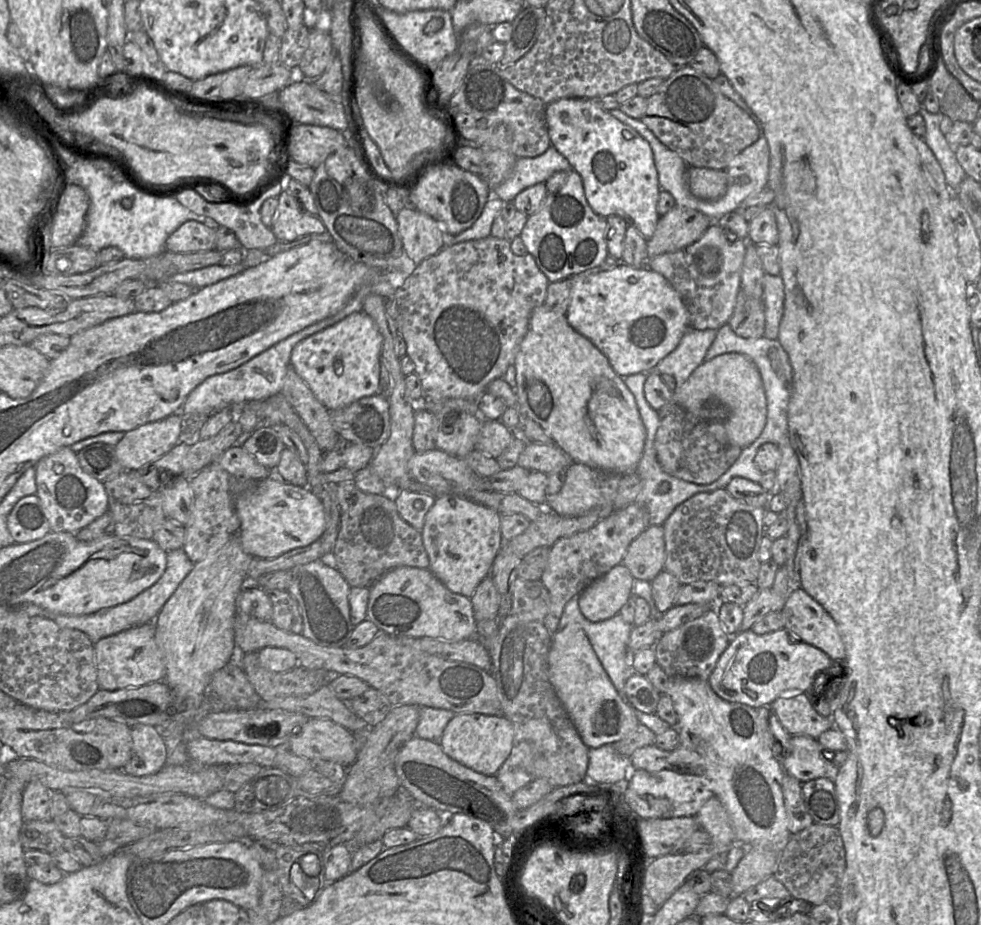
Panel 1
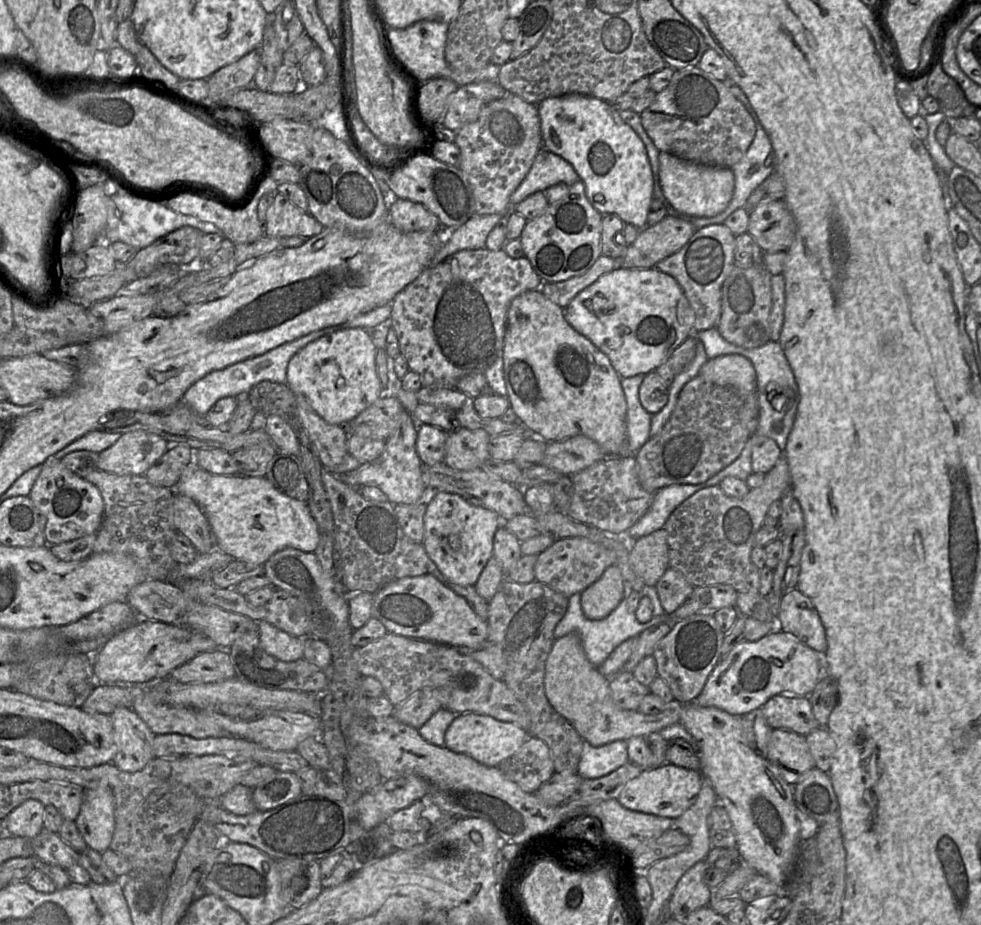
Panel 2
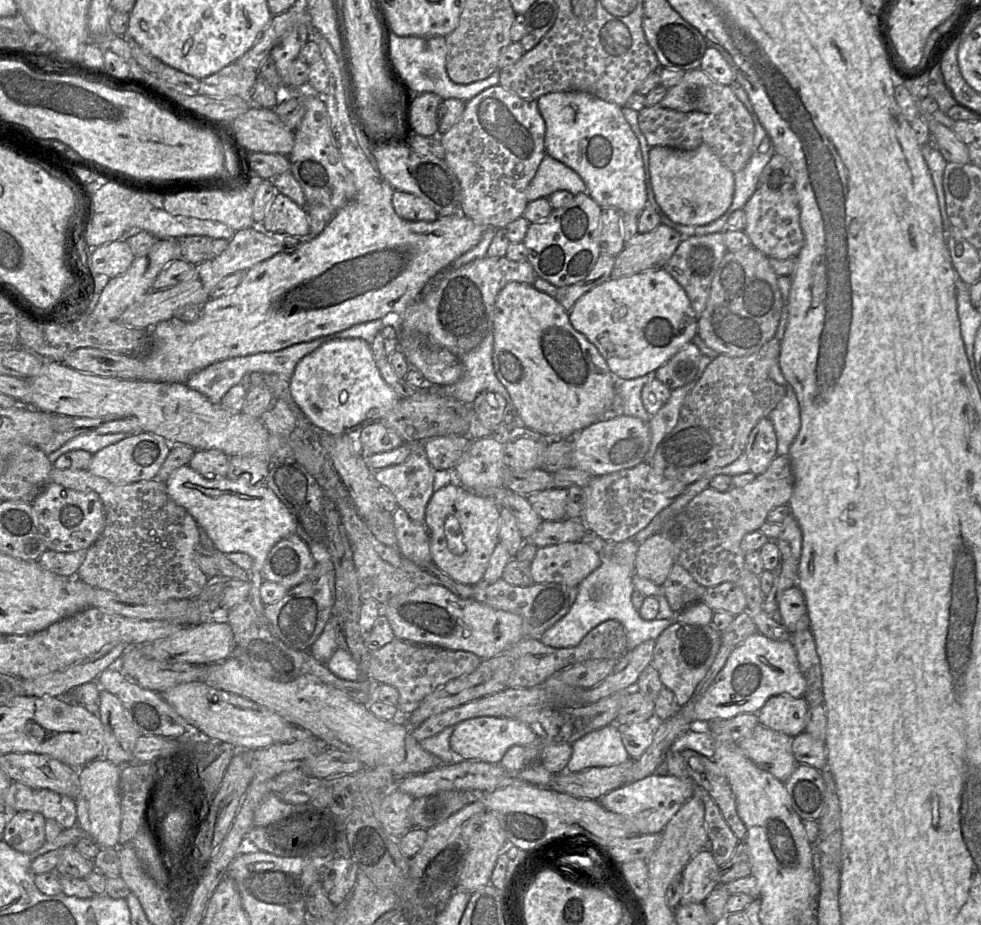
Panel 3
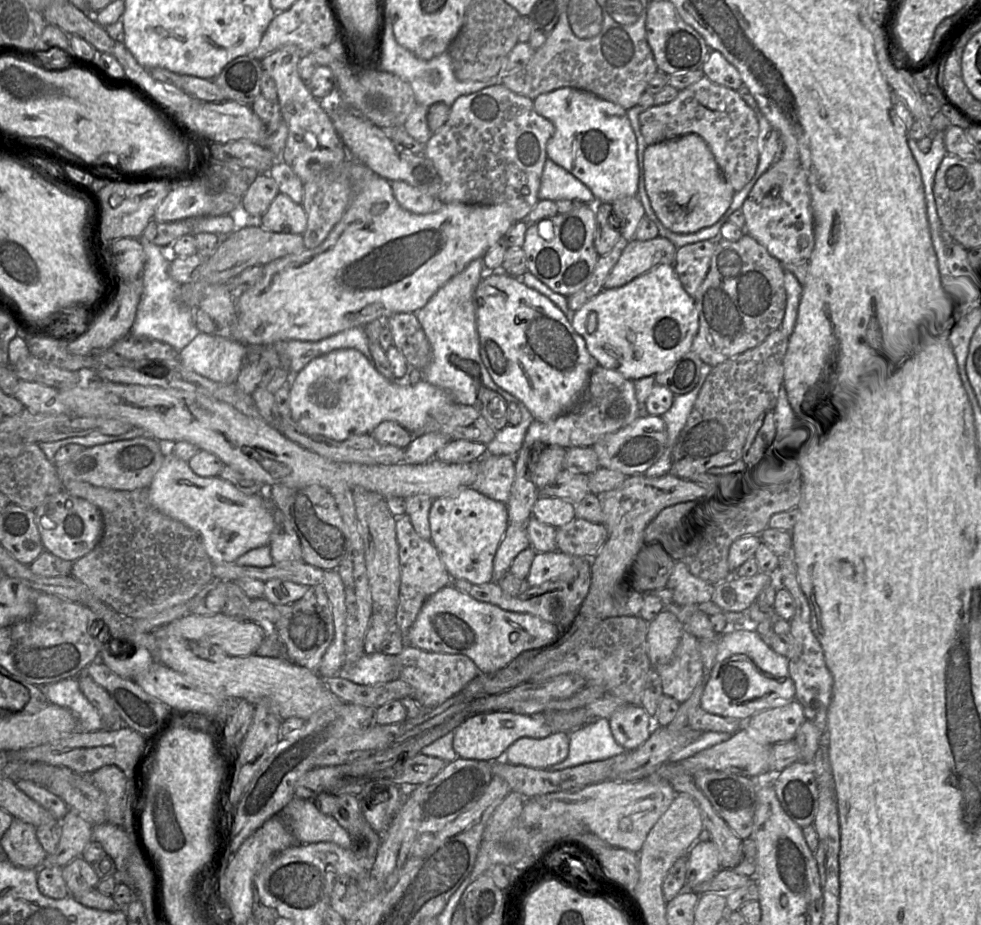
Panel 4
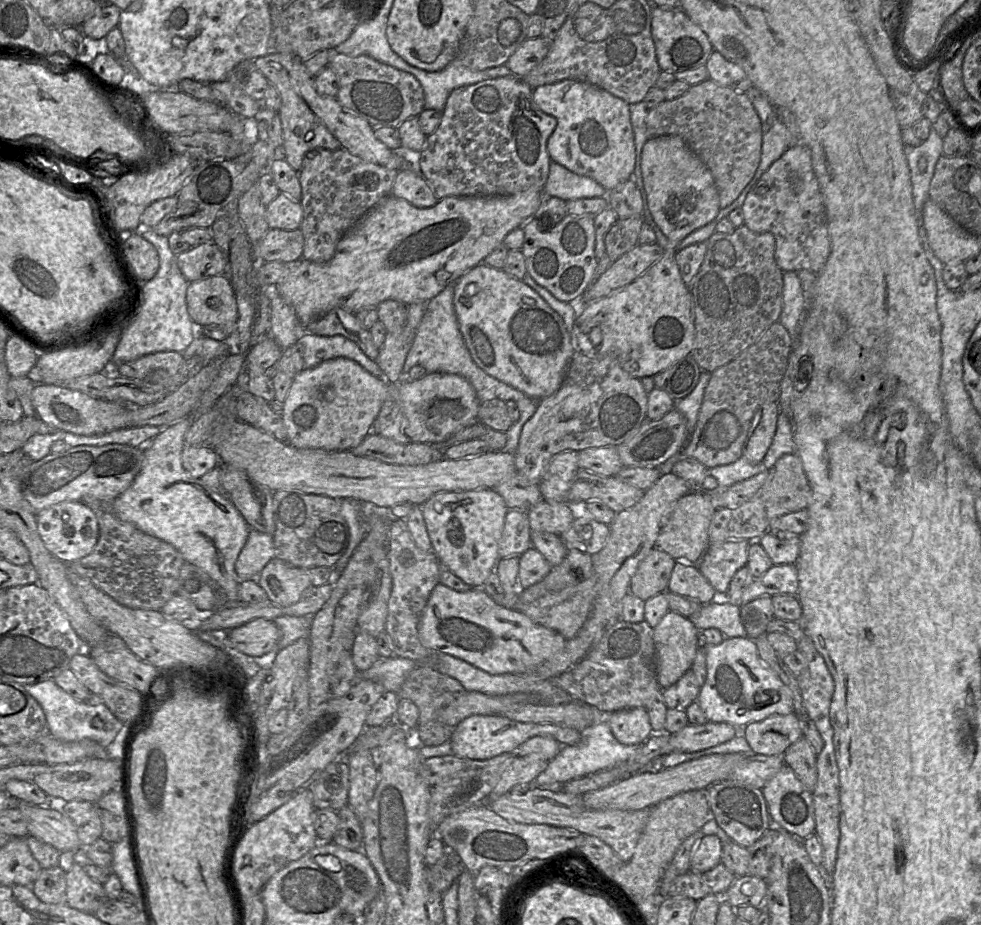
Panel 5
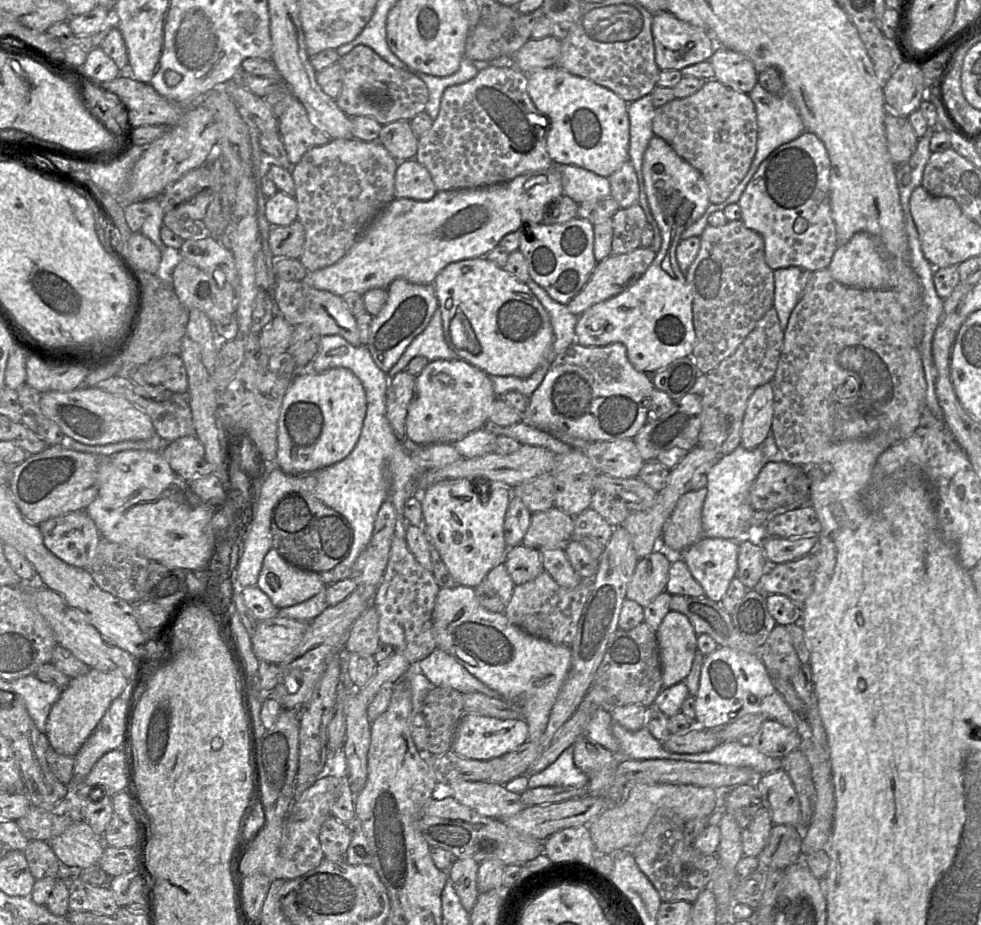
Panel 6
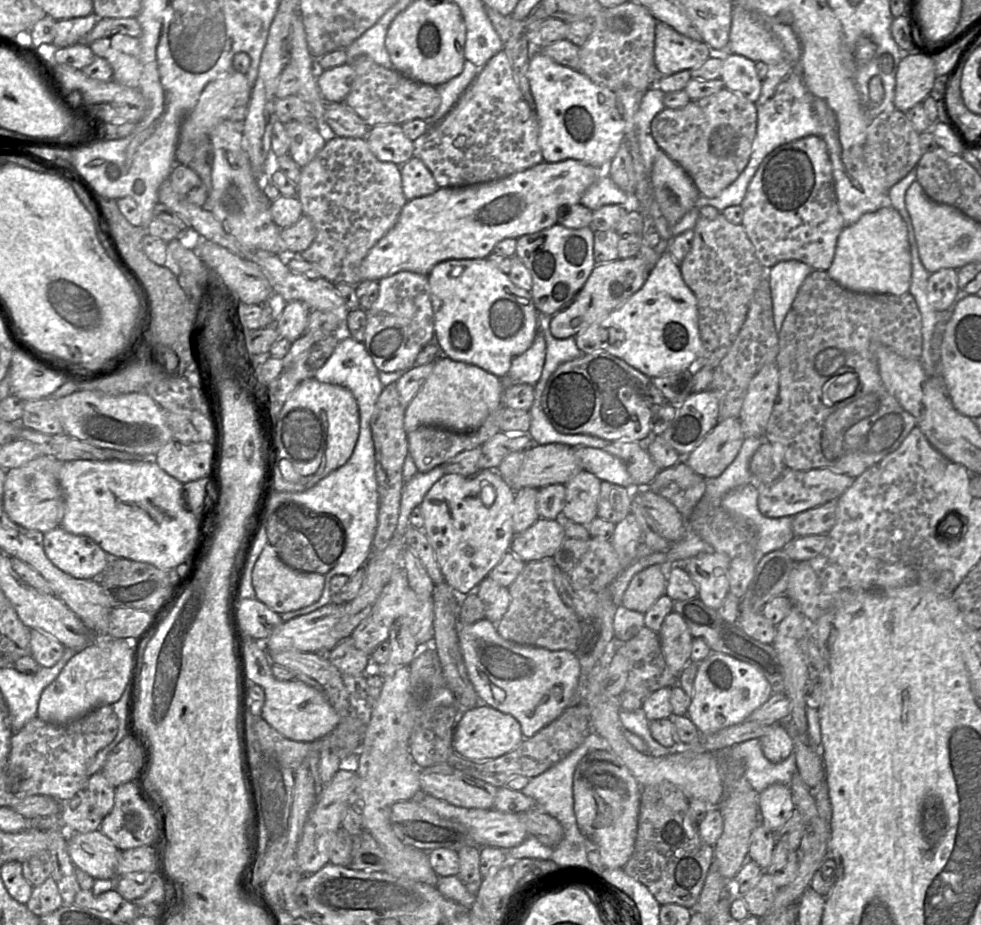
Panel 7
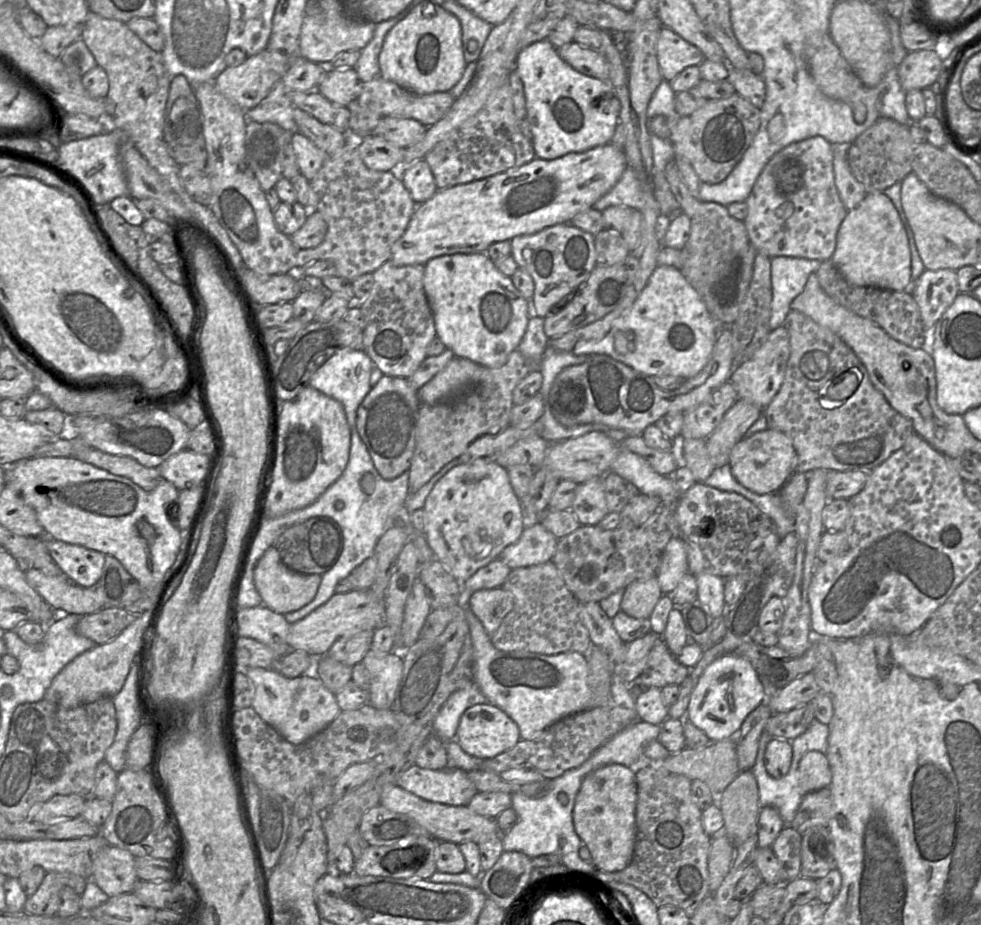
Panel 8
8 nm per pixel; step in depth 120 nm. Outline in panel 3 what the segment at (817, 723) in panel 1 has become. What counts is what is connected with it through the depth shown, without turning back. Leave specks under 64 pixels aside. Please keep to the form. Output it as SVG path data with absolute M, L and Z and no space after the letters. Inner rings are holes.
M772 696L756 713L758 725L795 737L804 732L808 708L804 697Z

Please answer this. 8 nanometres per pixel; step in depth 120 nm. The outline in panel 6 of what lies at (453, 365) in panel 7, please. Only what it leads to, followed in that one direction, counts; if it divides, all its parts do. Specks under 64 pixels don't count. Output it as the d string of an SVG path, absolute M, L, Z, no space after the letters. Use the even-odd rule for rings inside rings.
M433 360L416 377L415 395L406 417L406 438L419 446L438 443L454 444L489 421L497 396L490 375L465 360Z

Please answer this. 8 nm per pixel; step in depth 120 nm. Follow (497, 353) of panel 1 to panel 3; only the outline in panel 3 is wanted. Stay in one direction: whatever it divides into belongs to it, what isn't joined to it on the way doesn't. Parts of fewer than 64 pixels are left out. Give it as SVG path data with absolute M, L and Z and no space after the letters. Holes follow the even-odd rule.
M504 257L476 259L457 270L444 269L433 277L419 296L396 317L398 329L410 330L427 337L431 342L448 350L458 359L475 349L488 334L492 334L495 303L499 292L510 282L533 285L537 278L531 264L526 261L515 262Z

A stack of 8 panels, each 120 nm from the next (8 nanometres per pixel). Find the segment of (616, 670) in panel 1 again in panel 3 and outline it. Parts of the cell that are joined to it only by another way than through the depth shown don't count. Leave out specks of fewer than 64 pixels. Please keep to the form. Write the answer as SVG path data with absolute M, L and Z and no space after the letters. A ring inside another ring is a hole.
M632 539L610 544L609 552L602 554L600 565L577 586L577 597L567 614L543 633L541 642L555 648L575 647L593 628L606 620L614 619L624 626L630 650L646 640L656 641L666 628L675 623L676 619L644 620L632 604L635 589L632 577L638 547L639 543Z

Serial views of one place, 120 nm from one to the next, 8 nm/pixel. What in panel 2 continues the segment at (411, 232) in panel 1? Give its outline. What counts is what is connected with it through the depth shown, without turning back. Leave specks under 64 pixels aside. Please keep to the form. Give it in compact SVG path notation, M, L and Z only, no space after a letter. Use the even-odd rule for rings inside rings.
M398 198L389 208L389 220L403 232L438 231L440 221L436 215L419 203Z

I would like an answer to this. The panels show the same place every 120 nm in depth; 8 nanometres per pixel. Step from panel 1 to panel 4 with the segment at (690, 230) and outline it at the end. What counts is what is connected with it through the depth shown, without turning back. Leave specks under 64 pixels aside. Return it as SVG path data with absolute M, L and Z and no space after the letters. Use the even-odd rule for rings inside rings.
M660 235L647 241L632 239L628 242L618 262L605 280L603 288L613 289L621 287L661 264L674 265L676 251L677 247L669 239Z

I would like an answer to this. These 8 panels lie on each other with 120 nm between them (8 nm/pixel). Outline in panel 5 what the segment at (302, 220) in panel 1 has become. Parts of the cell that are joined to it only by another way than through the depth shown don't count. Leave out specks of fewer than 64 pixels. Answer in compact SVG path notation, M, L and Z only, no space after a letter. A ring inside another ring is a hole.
M280 192L266 206L265 216L270 229L296 230L300 229L303 210L299 201L295 201Z

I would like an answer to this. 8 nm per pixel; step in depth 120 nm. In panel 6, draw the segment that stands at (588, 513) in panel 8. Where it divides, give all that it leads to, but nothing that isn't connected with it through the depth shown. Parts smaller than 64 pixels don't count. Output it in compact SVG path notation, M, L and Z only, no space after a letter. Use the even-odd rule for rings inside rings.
M579 449L556 455L554 477L554 507L571 516L590 508L593 478L597 474L588 457Z

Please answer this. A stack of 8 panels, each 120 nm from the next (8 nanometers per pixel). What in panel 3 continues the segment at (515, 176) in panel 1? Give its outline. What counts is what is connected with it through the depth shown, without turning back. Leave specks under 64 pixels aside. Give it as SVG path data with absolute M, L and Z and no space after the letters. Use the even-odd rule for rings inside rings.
M546 154L527 187L528 203L539 198L549 198L554 192L560 190L577 195L587 193L587 186L573 169Z

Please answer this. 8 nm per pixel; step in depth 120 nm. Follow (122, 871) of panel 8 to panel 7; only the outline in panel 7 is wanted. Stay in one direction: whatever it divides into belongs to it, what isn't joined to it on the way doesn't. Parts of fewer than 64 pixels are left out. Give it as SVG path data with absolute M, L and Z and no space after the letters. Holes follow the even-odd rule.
M99 830L68 834L67 852L74 866L93 879L117 879L121 851Z

